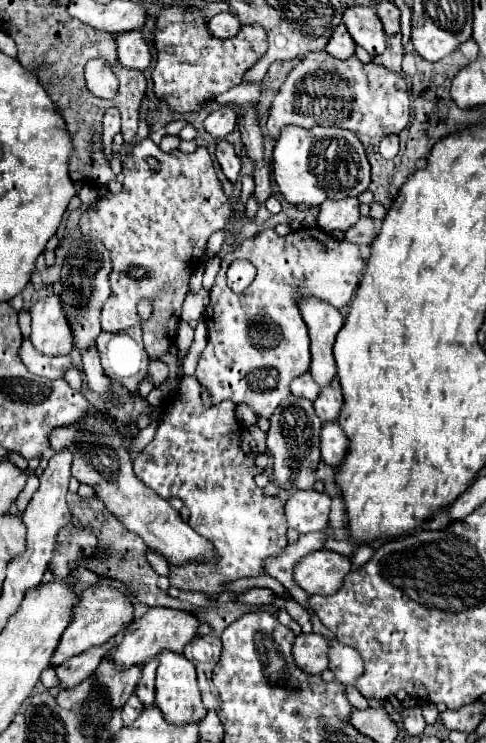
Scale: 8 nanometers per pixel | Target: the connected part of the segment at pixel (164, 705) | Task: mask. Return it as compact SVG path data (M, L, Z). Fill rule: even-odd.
M175 652L159 654L159 668L157 668L157 682L155 682L155 706L161 710L165 720L175 726L201 722L207 716L207 710L201 702L201 694L197 688L195 666L183 654L175 654Z

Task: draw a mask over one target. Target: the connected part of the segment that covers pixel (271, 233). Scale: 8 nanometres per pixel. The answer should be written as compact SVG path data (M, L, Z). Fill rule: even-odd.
M301 228L297 232L289 232L287 236L275 234L275 230L265 230L259 232L255 238L239 244L233 252L229 252L223 258L215 284L209 290L209 306L205 310L209 340L195 370L199 384L209 392L211 404L219 404L223 400L231 400L235 404L245 402L255 410L255 414L269 418L273 410L281 404L281 400L285 400L291 394L289 390L291 380L305 374L311 364L308 329L295 302L297 292L317 296L321 300L327 300L329 304L343 308L351 302L353 290L359 286L363 268L365 262L359 256L357 244L337 240L331 234L323 232L321 228ZM237 258L257 260L257 278L241 294L235 294L225 280L229 264Z

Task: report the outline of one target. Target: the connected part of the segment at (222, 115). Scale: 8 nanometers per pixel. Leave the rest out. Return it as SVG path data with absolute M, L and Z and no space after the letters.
M221 106L219 110L211 112L211 114L203 120L203 128L205 128L207 134L211 134L211 138L221 140L221 138L225 138L229 132L235 130L237 118L239 118L237 110L229 108L229 106Z

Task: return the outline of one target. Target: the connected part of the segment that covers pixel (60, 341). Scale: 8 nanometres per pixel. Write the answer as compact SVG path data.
M45 296L31 308L31 342L43 354L69 354L73 350L73 334L69 320L61 308L59 296Z

